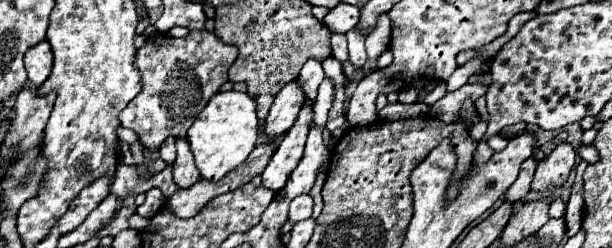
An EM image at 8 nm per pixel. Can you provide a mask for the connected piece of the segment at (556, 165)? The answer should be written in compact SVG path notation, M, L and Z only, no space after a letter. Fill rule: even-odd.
M569 143L557 145L547 159L537 163L537 171L535 171L531 189L545 191L551 185L565 183L573 165L575 165L575 149Z

